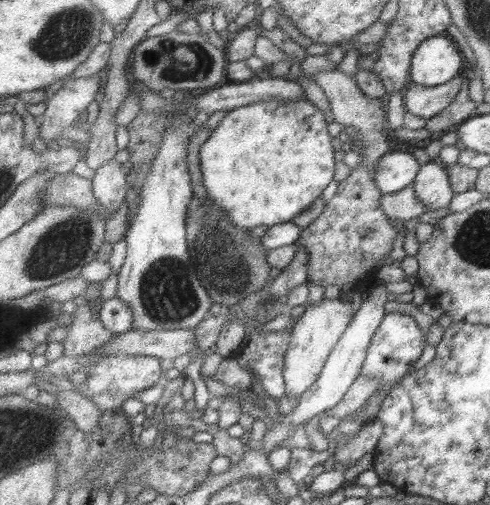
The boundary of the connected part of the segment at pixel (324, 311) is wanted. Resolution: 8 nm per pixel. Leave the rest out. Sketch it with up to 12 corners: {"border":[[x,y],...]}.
{"border":[[324,297],[292,331],[287,397],[319,381],[355,316]]}

